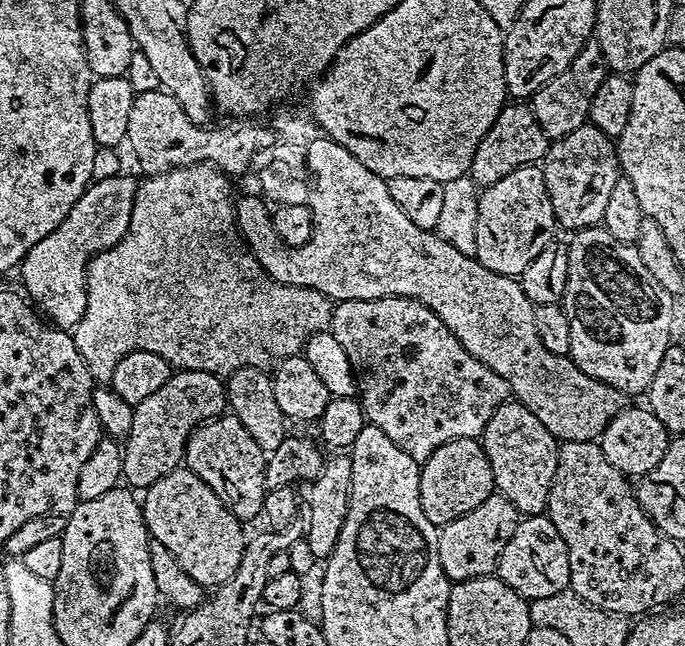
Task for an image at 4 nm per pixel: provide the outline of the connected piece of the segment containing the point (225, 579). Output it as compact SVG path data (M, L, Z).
M168 492L165 496L149 495L145 499L149 500L143 501L142 504L144 524L148 527L149 537L155 543L156 540L160 543L159 547L169 553L173 565L179 568L191 583L201 589L214 588L213 590L216 590L221 586L227 586L234 578L242 557L240 547L243 546L244 540L240 537L241 525L233 520L232 513L211 495L200 492Z

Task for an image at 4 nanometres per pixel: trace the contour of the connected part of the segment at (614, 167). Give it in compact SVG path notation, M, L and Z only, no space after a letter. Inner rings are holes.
M576 152L573 156L562 157L561 160L551 160L547 161L543 169L545 172L542 186L548 192L557 225L568 232L599 229L604 222L606 206L610 203L610 194L622 178L617 157L607 156L604 152Z

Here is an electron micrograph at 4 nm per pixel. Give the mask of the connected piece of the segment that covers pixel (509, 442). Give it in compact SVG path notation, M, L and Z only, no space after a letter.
M489 424L482 437L482 452L492 467L495 491L499 495L501 492L518 511L528 516L536 516L539 512L541 515L548 507L548 496L556 480L558 456L552 453L551 446L547 444L549 441L535 427L532 429L524 424L504 424L499 428L498 424Z

